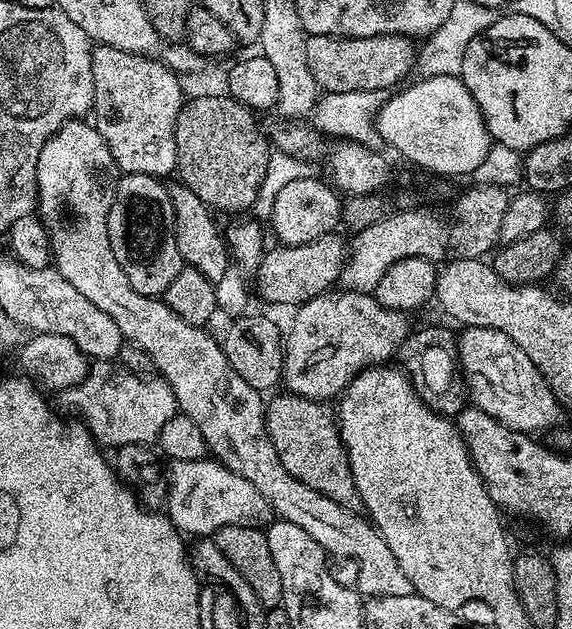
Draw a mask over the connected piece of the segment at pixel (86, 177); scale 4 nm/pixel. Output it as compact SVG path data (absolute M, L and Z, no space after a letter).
M85 119L69 120L58 133L50 137L49 142L40 150L38 159L38 207L45 231L48 233L48 244L52 249L52 264L80 290L89 302L100 306L116 326L120 326L123 341L140 345L150 356L150 363L155 369L159 368L161 375L170 383L170 391L178 399L181 415L192 418L196 426L200 426L200 434L204 434L206 446L213 459L224 465L228 470L248 478L252 486L256 486L270 506L275 517L292 522L305 530L313 540L326 551L327 557L339 556L342 560L354 560L358 567L359 593L367 597L372 596L413 596L415 595L412 582L408 582L408 574L400 570L400 562L396 562L396 554L388 550L388 542L370 523L365 515L357 511L340 506L340 502L332 502L320 490L312 490L312 486L304 486L288 470L284 470L284 462L276 454L276 446L266 429L266 410L263 393L258 392L232 366L226 357L225 347L218 344L206 333L205 327L184 322L166 305L165 299L145 296L132 290L132 282L124 274L120 262L116 262L116 254L112 250L112 242L108 238L108 214L112 210L114 191L119 178L118 163L112 158L112 150L104 142L93 123Z

